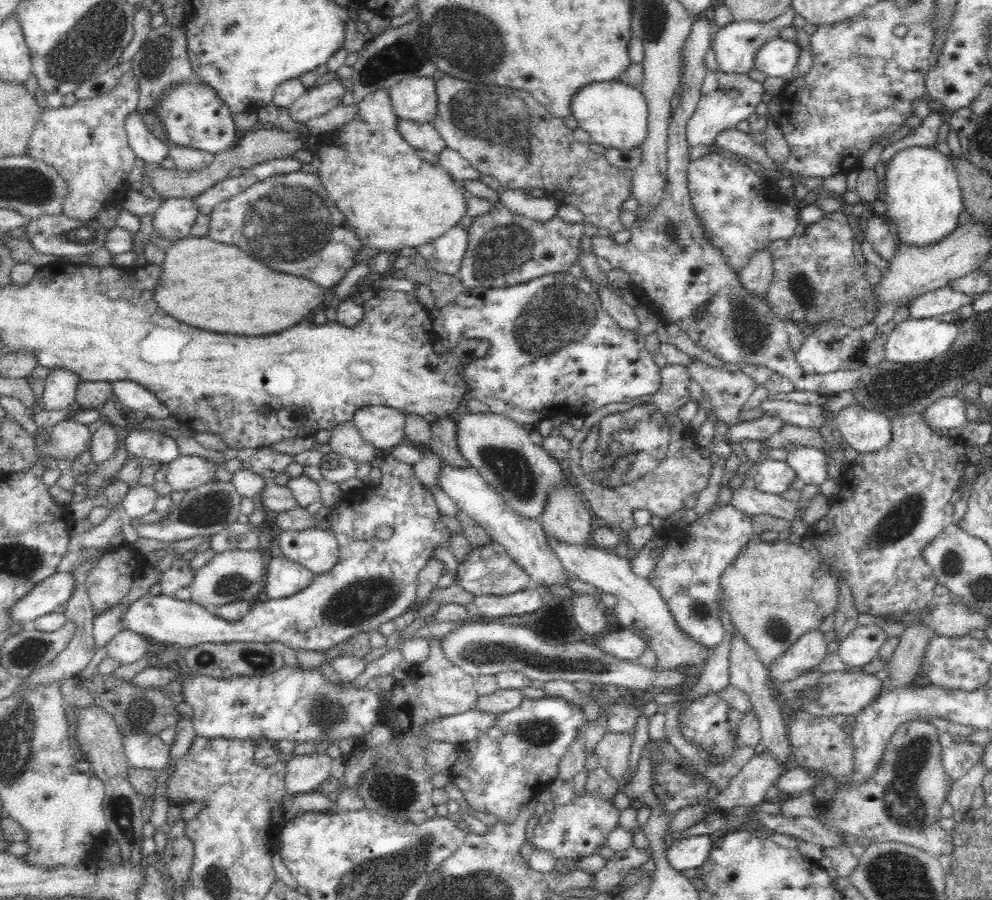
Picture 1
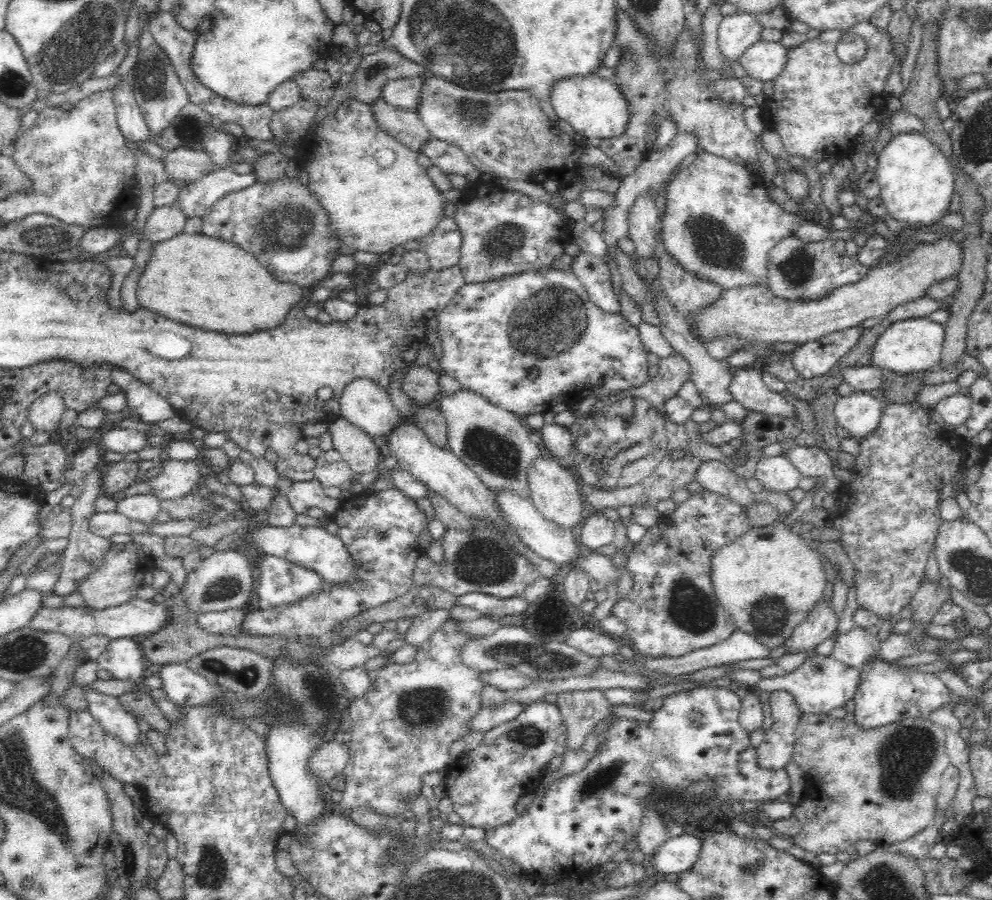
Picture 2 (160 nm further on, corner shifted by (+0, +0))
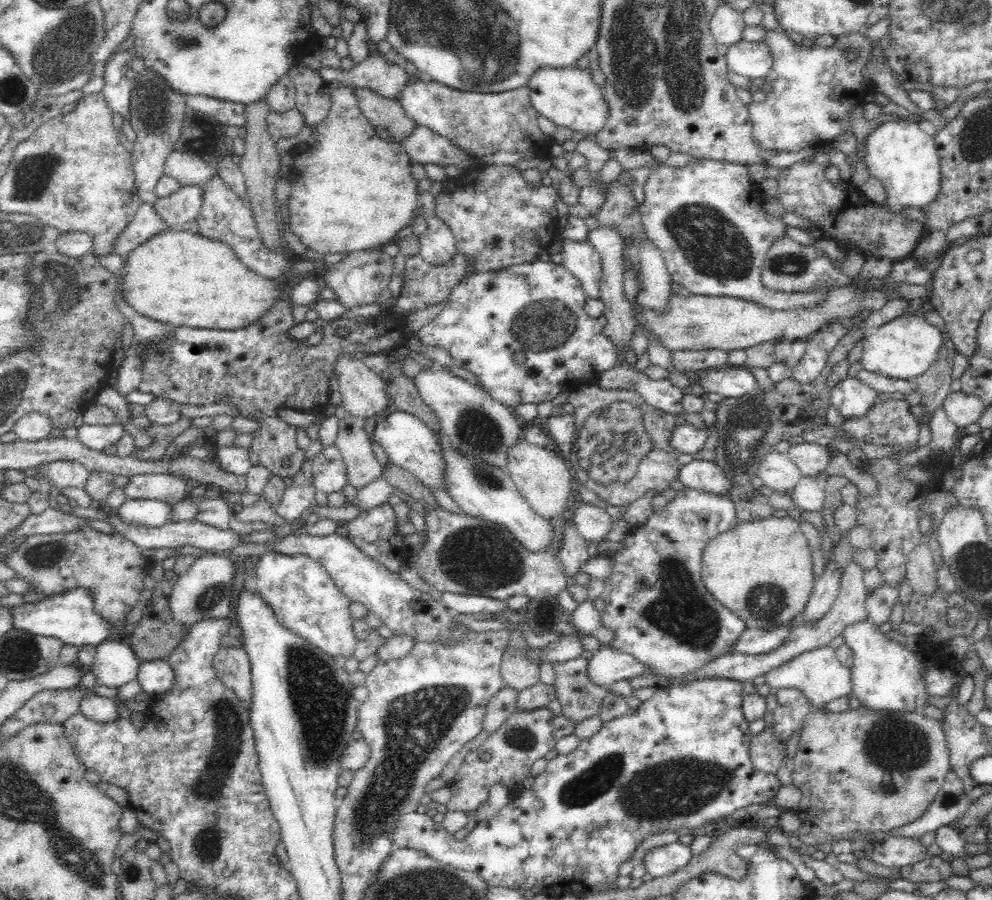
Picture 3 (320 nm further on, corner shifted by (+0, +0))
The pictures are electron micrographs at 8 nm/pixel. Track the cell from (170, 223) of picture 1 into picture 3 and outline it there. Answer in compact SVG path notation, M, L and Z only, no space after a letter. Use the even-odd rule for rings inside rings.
M141 203L133 219L128 222L118 238L114 238L110 253L123 257L152 234L168 228L170 228L168 223L158 216L151 203Z

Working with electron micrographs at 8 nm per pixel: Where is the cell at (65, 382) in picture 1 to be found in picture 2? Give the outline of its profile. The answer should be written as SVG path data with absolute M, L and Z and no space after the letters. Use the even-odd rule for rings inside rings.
M48 393L38 398L27 411L27 420L32 423L35 432L50 433L56 430L65 411L60 393Z

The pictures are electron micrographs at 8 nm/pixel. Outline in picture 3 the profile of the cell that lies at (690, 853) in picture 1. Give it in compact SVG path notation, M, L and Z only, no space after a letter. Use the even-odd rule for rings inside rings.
M677 841L647 850L642 861L646 872L654 879L680 870L692 857L690 846Z

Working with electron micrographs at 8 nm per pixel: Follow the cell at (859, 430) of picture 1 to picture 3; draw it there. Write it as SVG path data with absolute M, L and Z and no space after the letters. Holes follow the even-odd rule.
M847 375L829 388L831 405L836 407L844 419L861 418L868 412L877 398L877 392L858 377Z

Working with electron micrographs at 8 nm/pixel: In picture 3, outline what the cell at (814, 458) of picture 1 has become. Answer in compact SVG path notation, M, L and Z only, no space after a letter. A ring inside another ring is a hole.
M803 441L793 444L787 453L803 477L817 476L828 466L829 456L826 447L816 443Z

